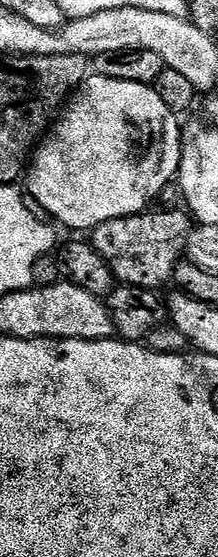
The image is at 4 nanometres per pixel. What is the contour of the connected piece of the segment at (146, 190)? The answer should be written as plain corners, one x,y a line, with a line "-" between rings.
98,75
88,76
86,81
79,84
78,89
71,94
65,108
58,114
57,120
50,126
49,132
40,140
33,156
29,161
29,168
25,173
27,181
26,192
31,192
30,200
36,206
40,205
51,217
56,217
63,225
71,229
87,229
94,231
101,223
109,219
121,219
122,217
134,217
136,213
142,213
148,208
147,205
167,184
176,180
179,172
179,164
182,157
182,133
180,118
169,107
161,103
161,99
155,93
146,93
144,88
137,83
129,83
121,79
109,79

